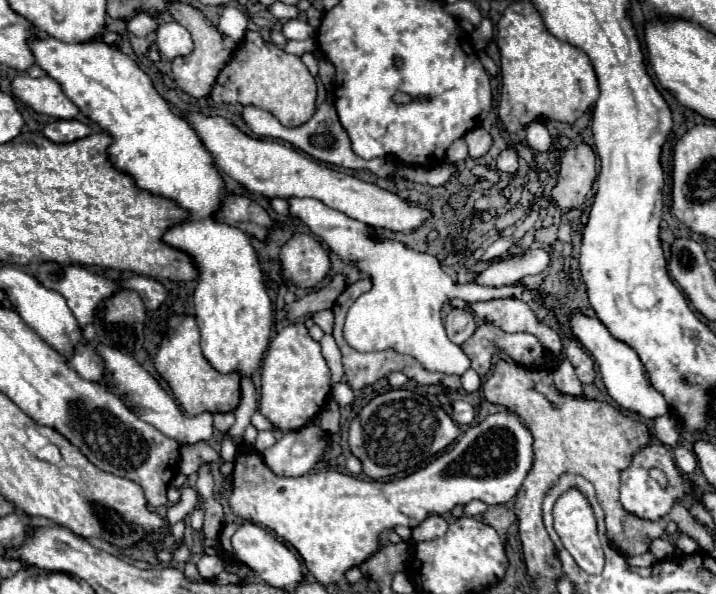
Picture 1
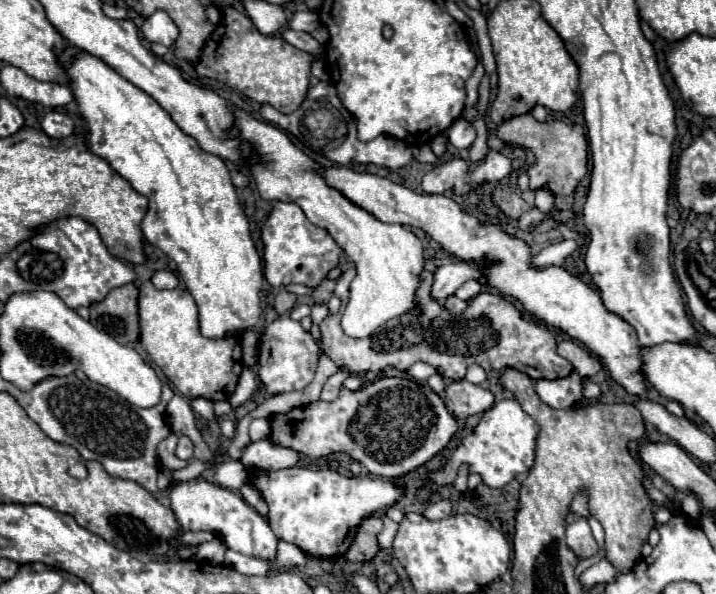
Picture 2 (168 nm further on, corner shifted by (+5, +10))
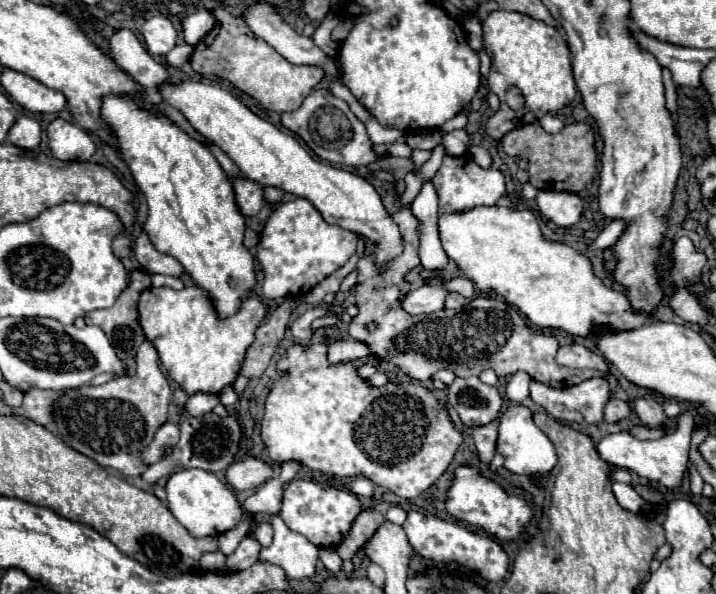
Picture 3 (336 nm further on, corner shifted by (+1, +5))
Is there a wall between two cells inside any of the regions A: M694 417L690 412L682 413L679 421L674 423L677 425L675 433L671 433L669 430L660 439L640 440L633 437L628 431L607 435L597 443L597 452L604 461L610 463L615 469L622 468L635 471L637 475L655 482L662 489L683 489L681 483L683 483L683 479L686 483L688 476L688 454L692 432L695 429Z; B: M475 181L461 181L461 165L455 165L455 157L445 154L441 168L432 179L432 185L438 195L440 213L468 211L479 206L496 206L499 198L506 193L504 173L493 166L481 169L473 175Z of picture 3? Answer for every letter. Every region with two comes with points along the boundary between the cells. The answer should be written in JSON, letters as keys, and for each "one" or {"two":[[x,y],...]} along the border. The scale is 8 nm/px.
{"A":"one","B":"one"}

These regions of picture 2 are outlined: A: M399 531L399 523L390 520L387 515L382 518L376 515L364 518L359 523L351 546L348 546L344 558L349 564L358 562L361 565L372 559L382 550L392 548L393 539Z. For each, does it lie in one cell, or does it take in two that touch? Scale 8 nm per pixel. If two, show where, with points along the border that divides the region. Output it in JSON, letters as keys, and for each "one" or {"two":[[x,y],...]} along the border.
{"A":{"two":[[382,518],[382,527],[376,536],[376,545],[380,550]]}}

